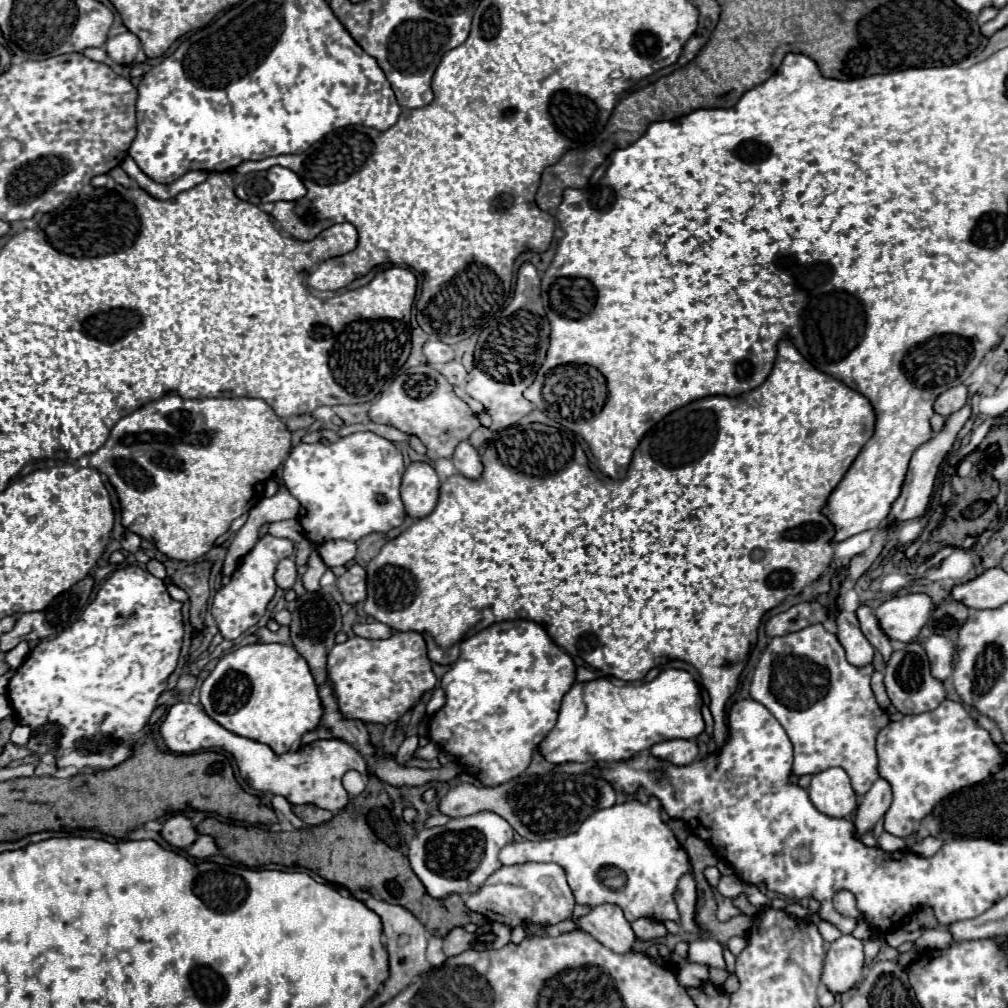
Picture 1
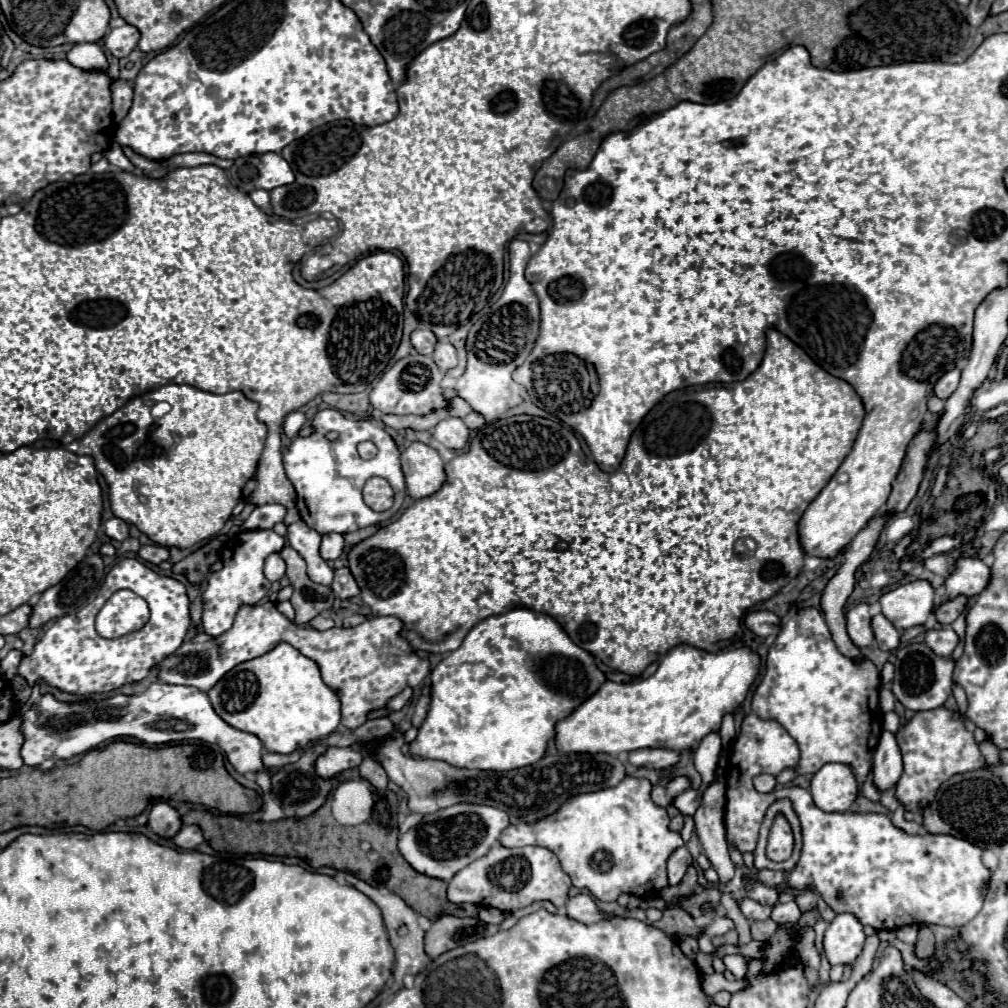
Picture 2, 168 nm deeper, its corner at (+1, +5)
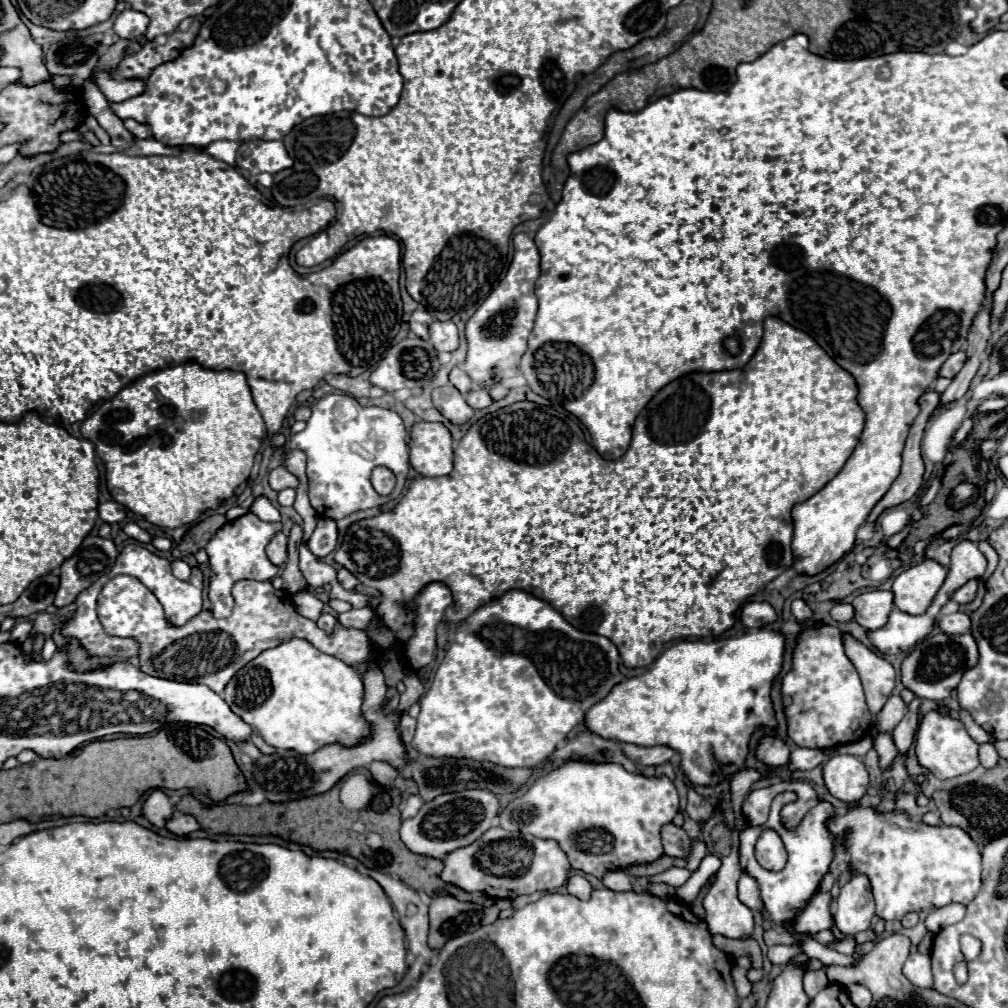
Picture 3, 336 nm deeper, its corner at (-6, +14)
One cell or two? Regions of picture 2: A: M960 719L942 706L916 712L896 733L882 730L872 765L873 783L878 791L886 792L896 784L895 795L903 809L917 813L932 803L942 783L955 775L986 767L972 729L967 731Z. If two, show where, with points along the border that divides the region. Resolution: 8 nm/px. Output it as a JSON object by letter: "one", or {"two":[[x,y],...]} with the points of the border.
{"A":{"two":[[896,733],[895,738],[901,754],[903,769],[898,781],[895,783]]}}

